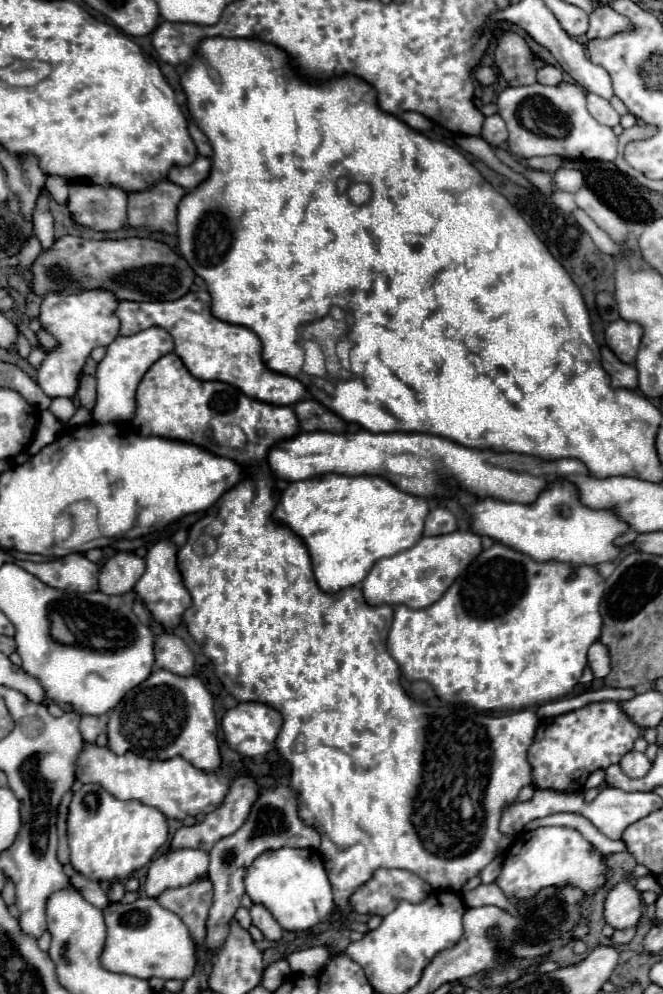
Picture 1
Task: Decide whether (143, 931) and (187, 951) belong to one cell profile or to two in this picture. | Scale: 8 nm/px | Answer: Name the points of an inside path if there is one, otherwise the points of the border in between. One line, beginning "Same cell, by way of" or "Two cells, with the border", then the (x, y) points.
Same cell, by way of (165, 941)

